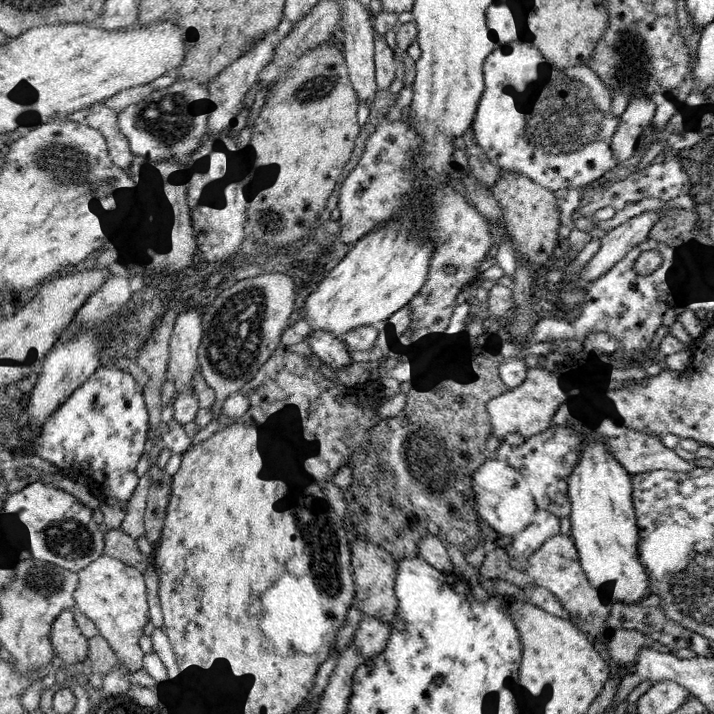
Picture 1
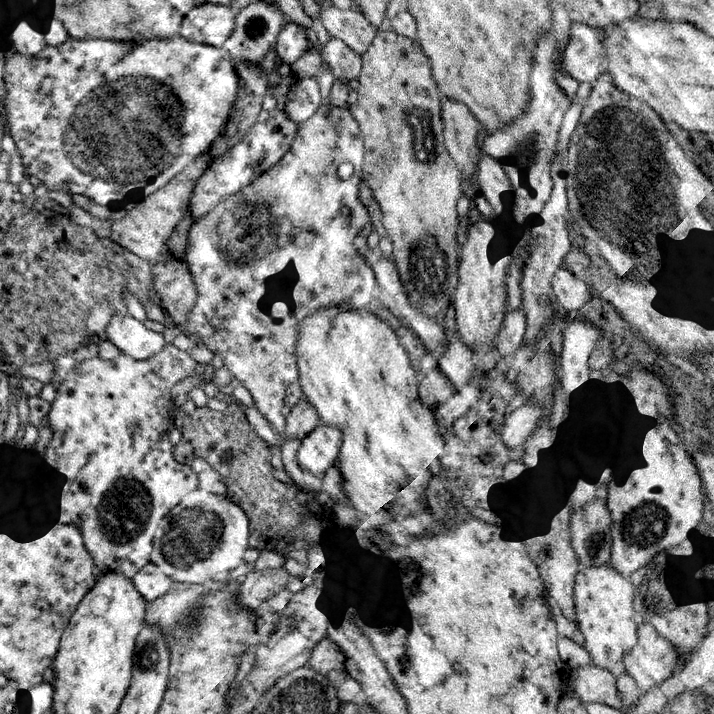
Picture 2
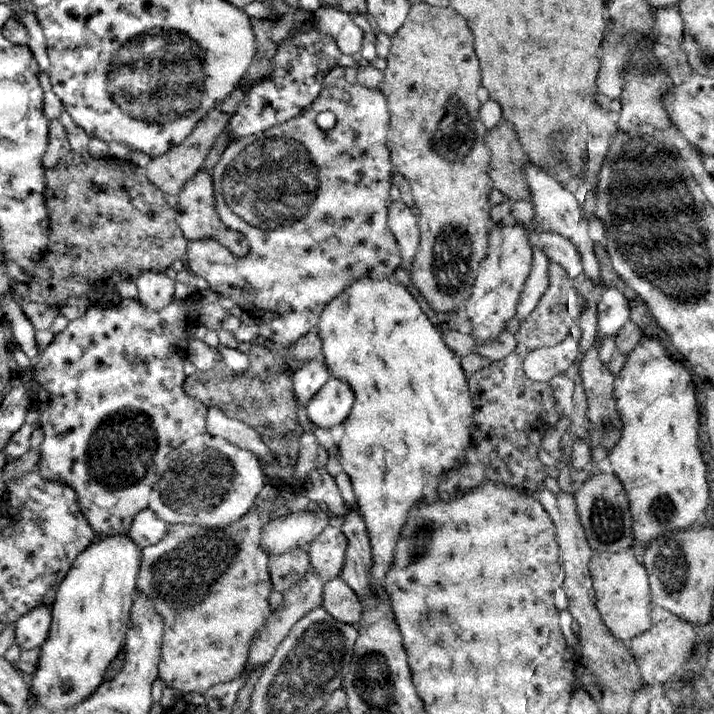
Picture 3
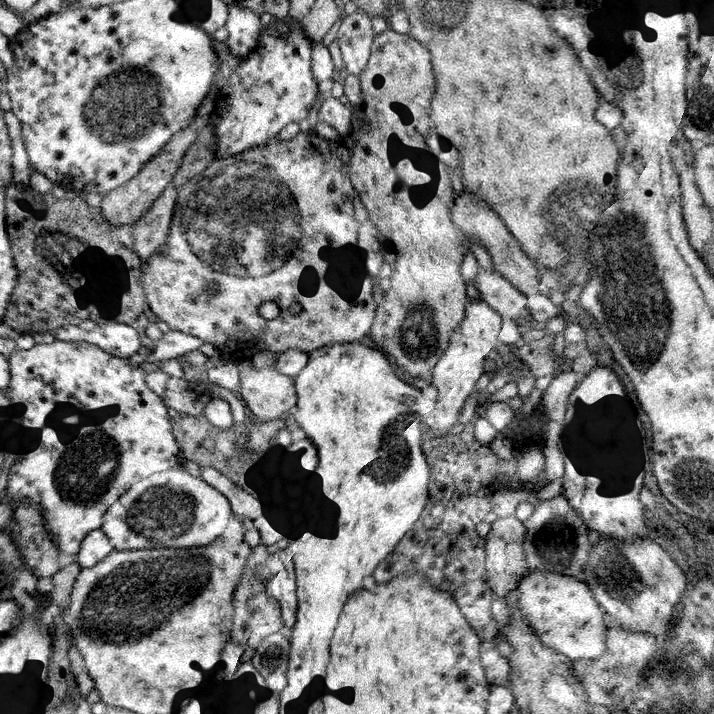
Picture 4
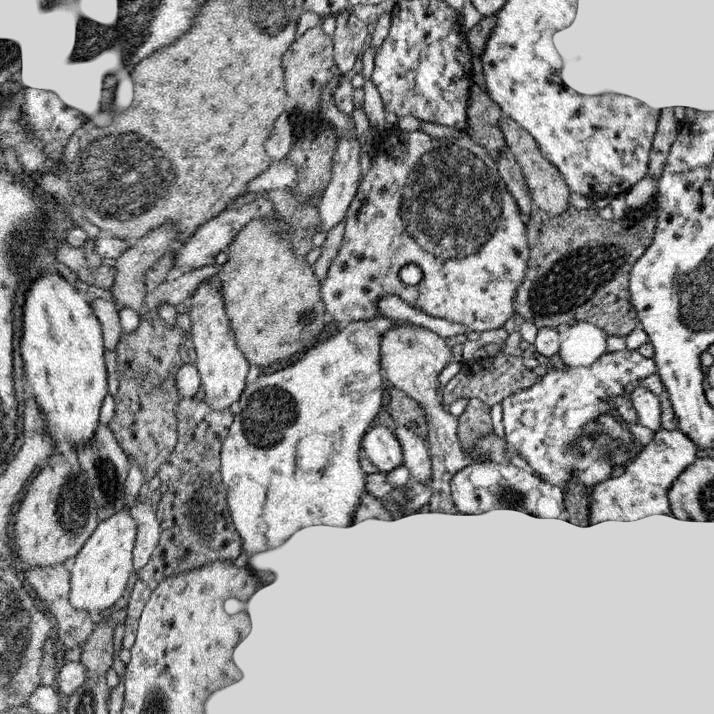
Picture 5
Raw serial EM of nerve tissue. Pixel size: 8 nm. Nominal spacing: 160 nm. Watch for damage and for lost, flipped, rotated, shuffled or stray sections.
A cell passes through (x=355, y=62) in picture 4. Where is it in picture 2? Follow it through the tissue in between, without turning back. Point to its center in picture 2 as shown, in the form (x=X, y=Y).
(x=351, y=27)

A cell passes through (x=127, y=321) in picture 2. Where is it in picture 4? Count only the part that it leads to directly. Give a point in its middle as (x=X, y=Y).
(x=119, y=340)

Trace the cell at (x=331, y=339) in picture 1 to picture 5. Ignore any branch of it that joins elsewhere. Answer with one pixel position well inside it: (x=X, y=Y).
(x=383, y=449)

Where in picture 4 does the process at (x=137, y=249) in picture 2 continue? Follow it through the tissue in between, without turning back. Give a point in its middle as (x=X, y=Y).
(x=122, y=207)

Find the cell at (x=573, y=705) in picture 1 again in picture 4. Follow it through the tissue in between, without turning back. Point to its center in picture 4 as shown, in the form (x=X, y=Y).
(x=150, y=619)

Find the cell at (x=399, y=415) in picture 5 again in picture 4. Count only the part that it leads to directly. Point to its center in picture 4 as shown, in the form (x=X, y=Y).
(x=199, y=441)

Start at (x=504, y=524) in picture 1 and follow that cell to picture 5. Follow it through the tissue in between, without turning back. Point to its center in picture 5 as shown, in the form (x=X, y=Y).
(x=505, y=492)

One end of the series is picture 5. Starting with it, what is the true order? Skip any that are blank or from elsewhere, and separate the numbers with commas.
5, 4, 3, 2, 1

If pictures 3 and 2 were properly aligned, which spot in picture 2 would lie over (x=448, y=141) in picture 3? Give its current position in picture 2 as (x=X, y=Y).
(x=420, y=169)

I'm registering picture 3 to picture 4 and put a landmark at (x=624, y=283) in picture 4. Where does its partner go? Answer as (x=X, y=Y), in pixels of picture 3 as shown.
(x=657, y=229)

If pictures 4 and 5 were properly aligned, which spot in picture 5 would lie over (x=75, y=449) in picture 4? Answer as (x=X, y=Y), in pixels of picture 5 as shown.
(x=583, y=442)

